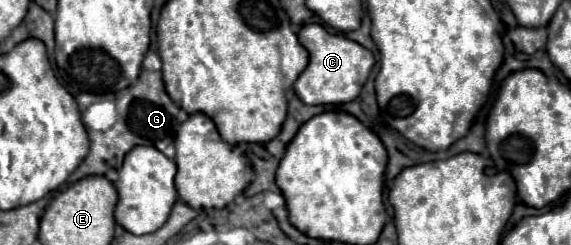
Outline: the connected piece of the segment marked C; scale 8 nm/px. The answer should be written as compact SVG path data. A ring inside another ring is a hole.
M311 23L299 31L299 43L309 51L309 65L295 81L295 93L305 105L339 105L355 101L365 85L371 67L375 65L375 57L369 49L359 43L329 33L323 25Z

